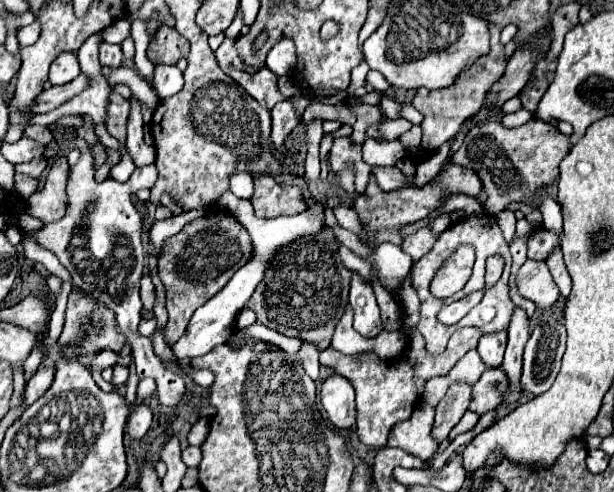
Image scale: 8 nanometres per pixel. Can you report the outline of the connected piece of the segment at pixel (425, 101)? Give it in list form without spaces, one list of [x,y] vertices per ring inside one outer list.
[[[490,27],[490,53],[480,57],[474,65],[474,69],[470,71],[464,71],[454,85],[446,87],[446,89],[438,89],[438,91],[428,91],[428,89],[418,89],[414,99],[412,99],[412,105],[424,115],[420,127],[422,127],[422,147],[424,149],[430,149],[430,151],[436,151],[444,141],[452,139],[458,131],[460,131],[460,125],[464,123],[464,119],[472,117],[472,113],[480,111],[480,105],[484,103],[484,97],[486,93],[490,91],[490,87],[504,75],[504,67],[506,67],[506,61],[504,61],[504,47],[500,43],[500,27]]]

